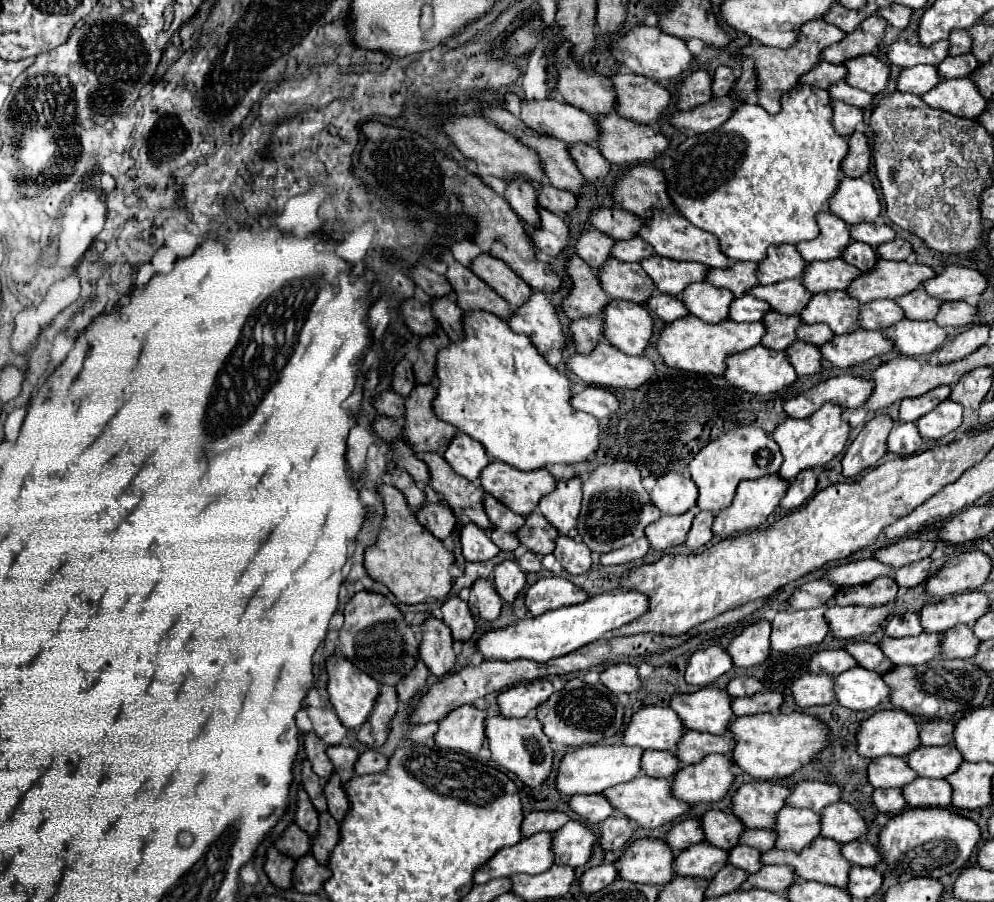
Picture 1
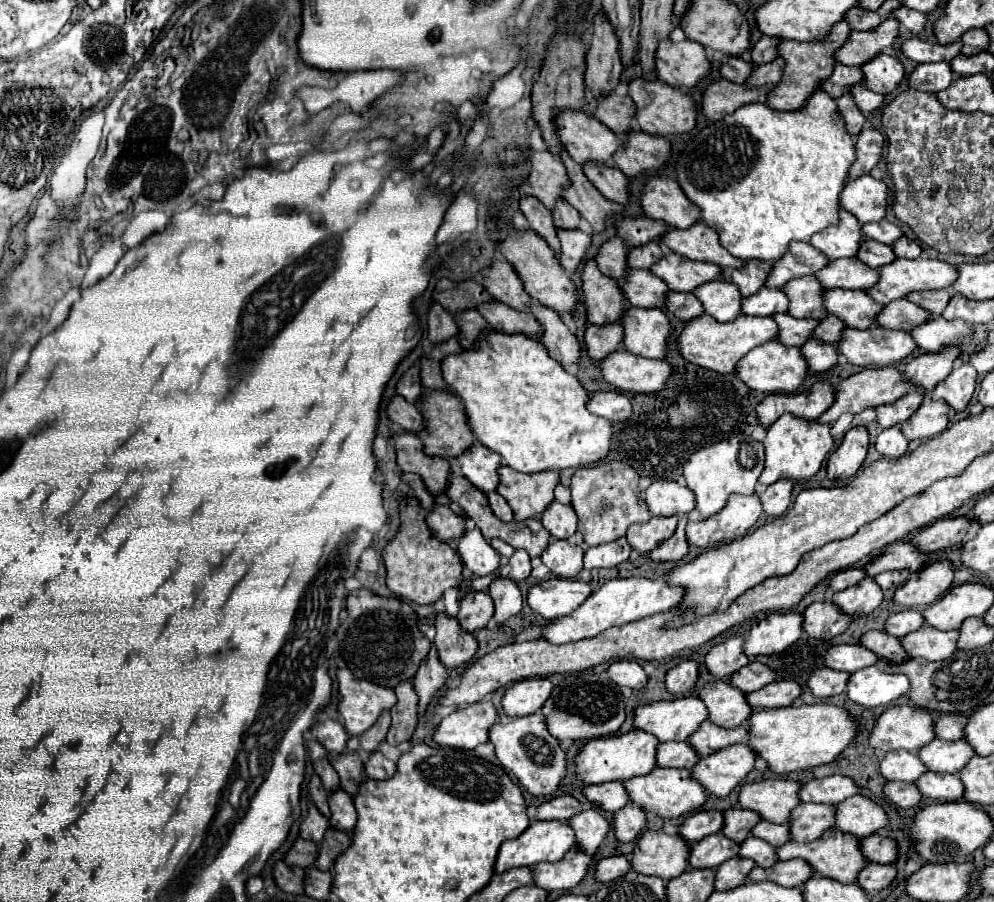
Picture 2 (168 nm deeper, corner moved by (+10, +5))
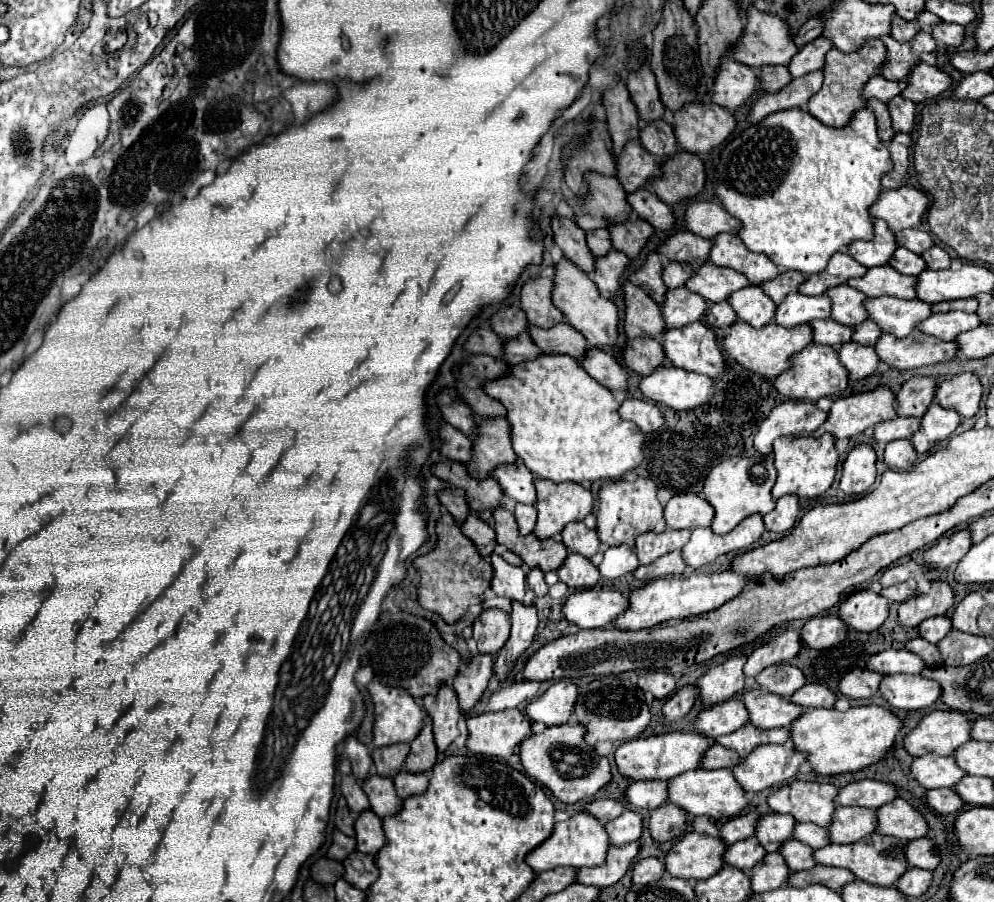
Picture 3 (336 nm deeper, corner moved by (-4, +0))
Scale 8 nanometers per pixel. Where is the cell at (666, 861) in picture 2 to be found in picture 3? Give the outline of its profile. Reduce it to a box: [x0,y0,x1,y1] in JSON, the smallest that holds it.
[665,833,725,881]

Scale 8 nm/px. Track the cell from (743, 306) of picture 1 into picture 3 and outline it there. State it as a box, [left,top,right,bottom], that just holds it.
[773,293,831,327]

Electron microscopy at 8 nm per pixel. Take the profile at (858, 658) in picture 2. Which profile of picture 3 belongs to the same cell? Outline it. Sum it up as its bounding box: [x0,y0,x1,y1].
[865,649,925,675]

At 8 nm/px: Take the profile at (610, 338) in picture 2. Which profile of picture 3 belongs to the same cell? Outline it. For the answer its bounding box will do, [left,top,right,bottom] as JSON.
[621,337,665,375]

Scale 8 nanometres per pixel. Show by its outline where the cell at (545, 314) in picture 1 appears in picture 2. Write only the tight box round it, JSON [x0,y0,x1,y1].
[531,300,581,366]

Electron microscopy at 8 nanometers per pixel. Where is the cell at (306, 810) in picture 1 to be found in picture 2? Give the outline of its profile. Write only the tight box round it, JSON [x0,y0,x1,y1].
[301,804,331,844]

